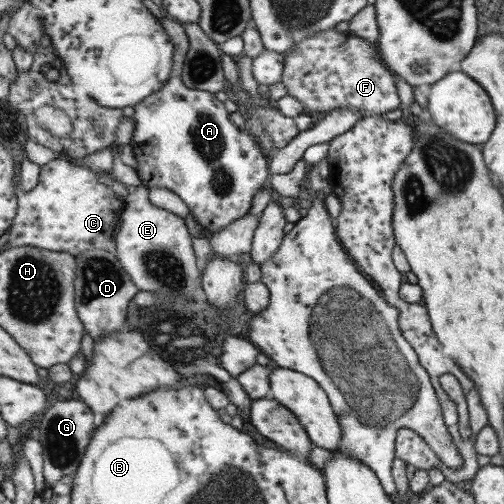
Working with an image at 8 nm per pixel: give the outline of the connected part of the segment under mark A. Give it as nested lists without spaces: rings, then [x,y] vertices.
[[[166,16],[161,19],[165,30],[176,44],[173,55],[173,70],[168,83],[134,109],[136,132],[134,153],[138,162],[138,172],[142,184],[147,188],[163,187],[176,192],[188,205],[191,214],[197,217],[199,224],[205,228],[208,237],[223,228],[231,226],[235,220],[243,218],[251,211],[253,198],[265,186],[269,178],[269,162],[259,148],[257,140],[249,134],[249,130],[241,130],[229,116],[229,110],[221,100],[217,100],[212,92],[189,88],[182,80],[185,57],[191,47],[184,24]]]

